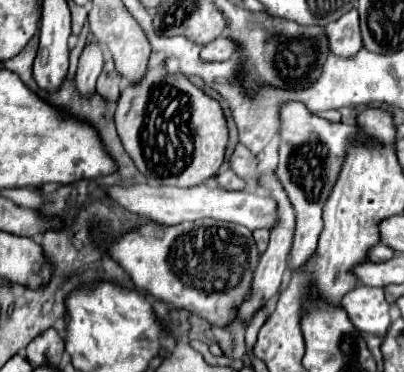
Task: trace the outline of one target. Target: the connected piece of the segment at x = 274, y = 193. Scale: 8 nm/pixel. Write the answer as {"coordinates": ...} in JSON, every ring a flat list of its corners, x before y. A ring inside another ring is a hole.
{"coordinates":[[262,175,260,177,260,187,266,187,270,191,270,197,274,197,278,201,278,225,270,231,270,243,268,243,268,249,262,253,260,257,260,263,254,271,254,277,252,277,252,287,250,287,250,293,248,297,238,305,238,319,240,321,250,321,254,317,254,313,266,305,266,301,270,297,274,297,278,293,278,287,280,287,280,281,282,281,282,273,286,271,288,267,288,253,290,253,290,247,292,247,292,235,294,235,294,225,296,225,296,217,294,217,294,209,280,185,280,181,276,179,276,175]]}

